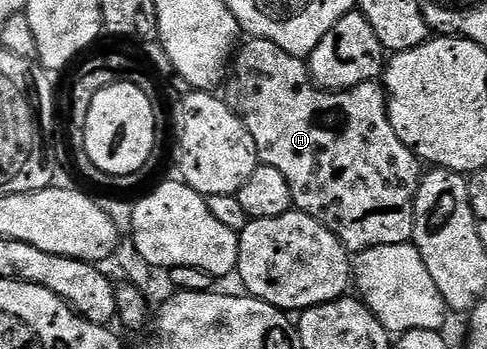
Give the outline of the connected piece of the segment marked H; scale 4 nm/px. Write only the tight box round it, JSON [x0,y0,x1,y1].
[223,37,423,251]

